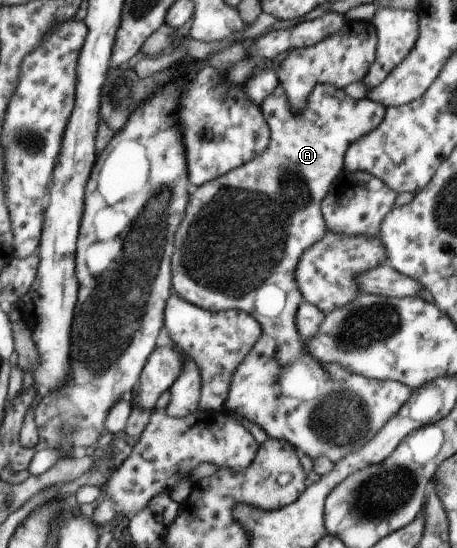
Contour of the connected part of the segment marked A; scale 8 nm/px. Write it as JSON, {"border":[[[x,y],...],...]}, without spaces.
{"border":[[[318,83],[315,84],[306,97],[305,106],[301,108],[299,115],[291,113],[291,106],[287,101],[287,96],[284,90],[278,84],[274,90],[259,104],[259,110],[263,114],[264,120],[268,126],[268,142],[266,148],[255,155],[255,157],[248,162],[242,164],[234,170],[224,173],[222,176],[213,178],[196,187],[194,192],[190,192],[188,200],[186,201],[185,213],[182,217],[181,223],[178,225],[177,231],[173,238],[173,253],[171,256],[171,290],[175,295],[198,308],[206,309],[210,312],[216,312],[226,309],[236,309],[250,314],[254,320],[259,324],[260,336],[256,340],[256,344],[252,346],[250,352],[242,359],[242,364],[239,364],[229,384],[229,391],[227,392],[223,407],[239,414],[242,418],[257,424],[259,428],[270,439],[278,439],[286,441],[295,448],[297,454],[306,454],[310,460],[324,457],[330,460],[332,464],[336,461],[342,460],[348,454],[359,451],[367,441],[379,431],[379,428],[388,422],[398,409],[409,400],[412,389],[398,381],[376,380],[360,376],[356,373],[348,373],[348,376],[340,382],[332,380],[327,370],[324,370],[321,364],[310,355],[305,349],[304,339],[298,334],[295,314],[303,300],[302,295],[298,292],[296,283],[294,282],[294,267],[298,262],[300,255],[304,252],[314,241],[322,238],[322,235],[327,231],[326,223],[321,215],[320,203],[327,195],[330,185],[333,183],[336,175],[343,171],[343,154],[349,147],[350,143],[368,134],[371,130],[376,128],[376,125],[382,120],[385,113],[385,107],[368,97],[363,99],[353,99],[344,94],[342,89],[337,89],[335,86],[329,84]]]}

